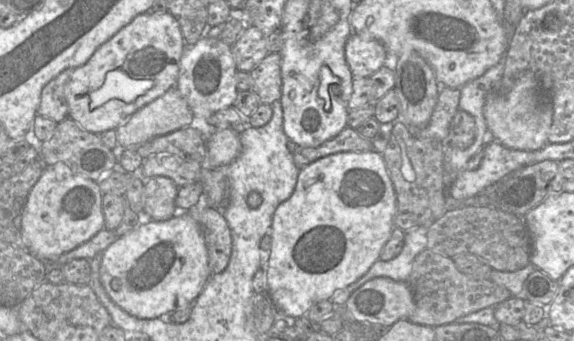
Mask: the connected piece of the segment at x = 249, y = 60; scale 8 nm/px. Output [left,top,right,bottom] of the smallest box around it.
[231,26,269,72]

